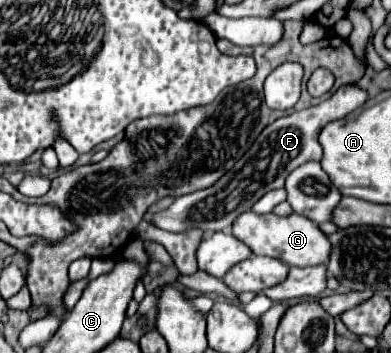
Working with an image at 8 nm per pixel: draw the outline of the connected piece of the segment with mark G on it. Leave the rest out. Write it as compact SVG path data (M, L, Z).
M246 211L238 215L232 223L232 235L244 241L254 255L274 257L290 267L314 267L322 265L330 257L330 241L326 239L326 235L310 219L296 213L288 217L278 217L274 213L258 215L254 211Z

